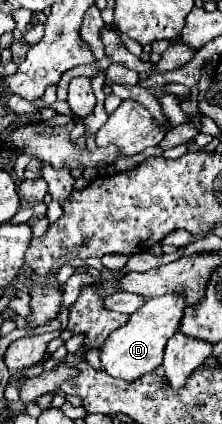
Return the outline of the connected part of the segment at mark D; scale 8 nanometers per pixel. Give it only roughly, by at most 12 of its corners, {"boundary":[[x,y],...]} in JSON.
{"boundary":[[150,298],[100,348],[106,374],[132,382],[162,364],[188,304]]}

